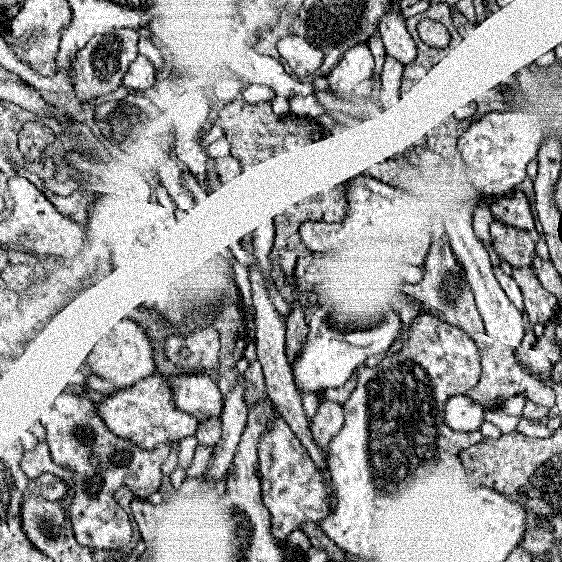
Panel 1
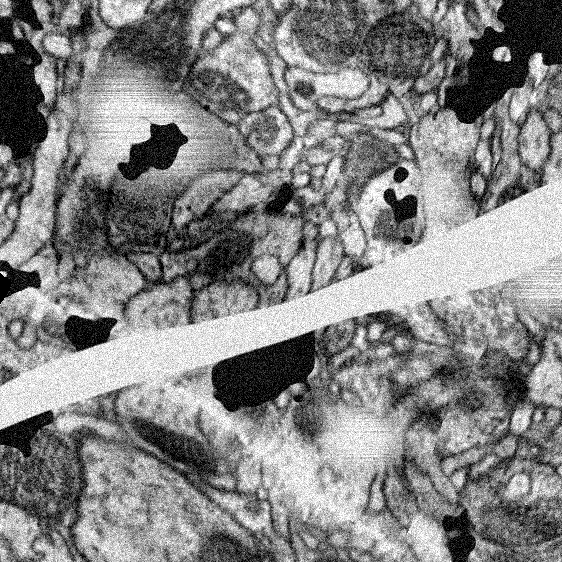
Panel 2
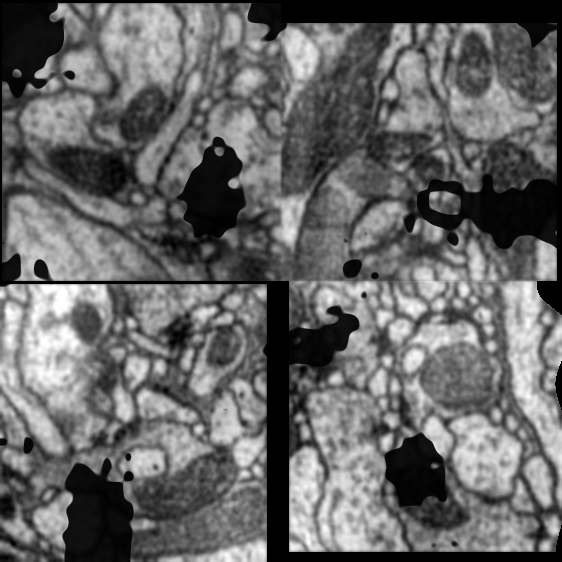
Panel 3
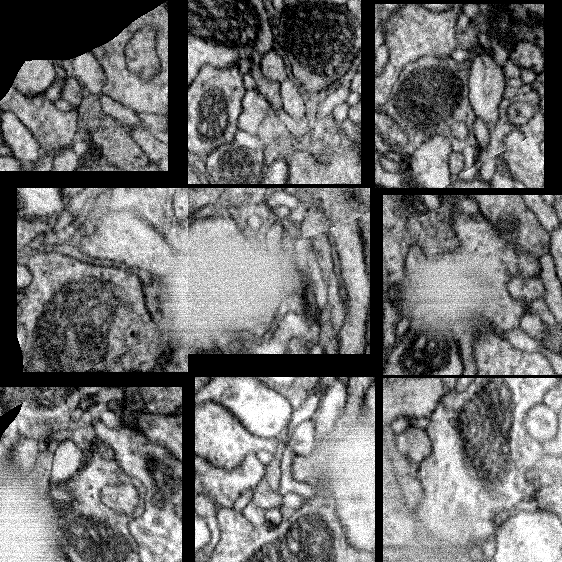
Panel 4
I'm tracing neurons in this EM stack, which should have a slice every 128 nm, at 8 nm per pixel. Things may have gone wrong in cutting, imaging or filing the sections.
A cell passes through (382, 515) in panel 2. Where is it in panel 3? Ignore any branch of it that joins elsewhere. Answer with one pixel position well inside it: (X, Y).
(197, 473)

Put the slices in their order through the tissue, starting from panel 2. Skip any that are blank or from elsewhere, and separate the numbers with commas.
2, 3, 4, 1

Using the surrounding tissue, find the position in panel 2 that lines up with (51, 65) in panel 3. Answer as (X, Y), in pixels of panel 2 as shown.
(133, 315)

